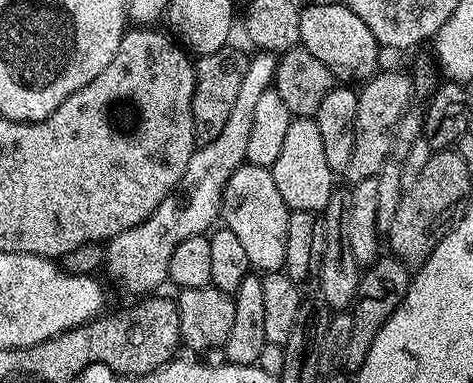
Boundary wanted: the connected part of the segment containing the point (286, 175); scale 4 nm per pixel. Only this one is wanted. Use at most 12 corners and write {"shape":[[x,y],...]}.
{"shape":[[292,117],[269,169],[288,210],[321,212],[333,171],[314,118]]}

